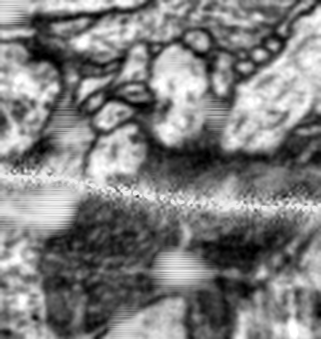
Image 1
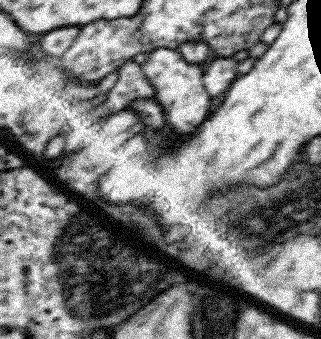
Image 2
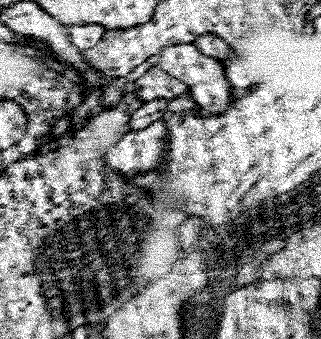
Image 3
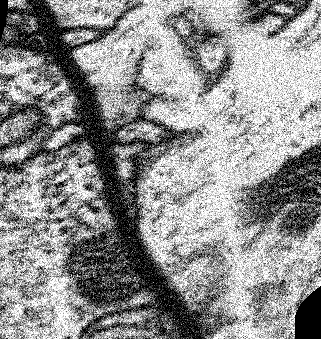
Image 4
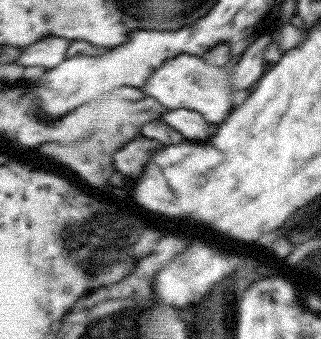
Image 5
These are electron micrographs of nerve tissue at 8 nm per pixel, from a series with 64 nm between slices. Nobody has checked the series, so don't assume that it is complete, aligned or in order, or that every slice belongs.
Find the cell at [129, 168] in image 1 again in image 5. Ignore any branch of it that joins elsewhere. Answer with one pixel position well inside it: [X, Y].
[129, 161]

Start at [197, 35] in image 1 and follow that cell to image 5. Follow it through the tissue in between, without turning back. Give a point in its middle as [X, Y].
[221, 54]

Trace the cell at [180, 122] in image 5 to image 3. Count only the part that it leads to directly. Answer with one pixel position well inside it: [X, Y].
[156, 85]

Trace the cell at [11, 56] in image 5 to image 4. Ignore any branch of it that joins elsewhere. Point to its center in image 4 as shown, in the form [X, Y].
[28, 25]

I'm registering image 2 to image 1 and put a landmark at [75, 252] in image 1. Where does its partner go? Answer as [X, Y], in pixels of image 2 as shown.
[87, 243]

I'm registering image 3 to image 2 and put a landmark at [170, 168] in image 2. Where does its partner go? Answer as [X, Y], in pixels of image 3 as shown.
[191, 157]

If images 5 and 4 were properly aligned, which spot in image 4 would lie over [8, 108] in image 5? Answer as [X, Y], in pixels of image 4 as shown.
[52, 78]

